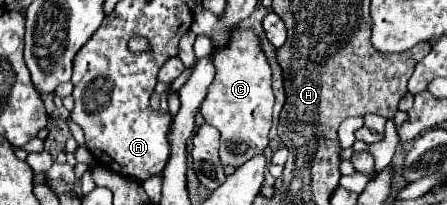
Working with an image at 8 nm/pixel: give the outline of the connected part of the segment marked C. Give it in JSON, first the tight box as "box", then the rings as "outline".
{"box":[201,30,275,168],"outline":[[[235,30],[229,44],[215,54],[215,68],[217,74],[209,86],[201,114],[205,122],[215,126],[221,134],[223,166],[237,168],[267,148],[271,110],[275,102],[271,90],[271,68],[253,30]]]}

